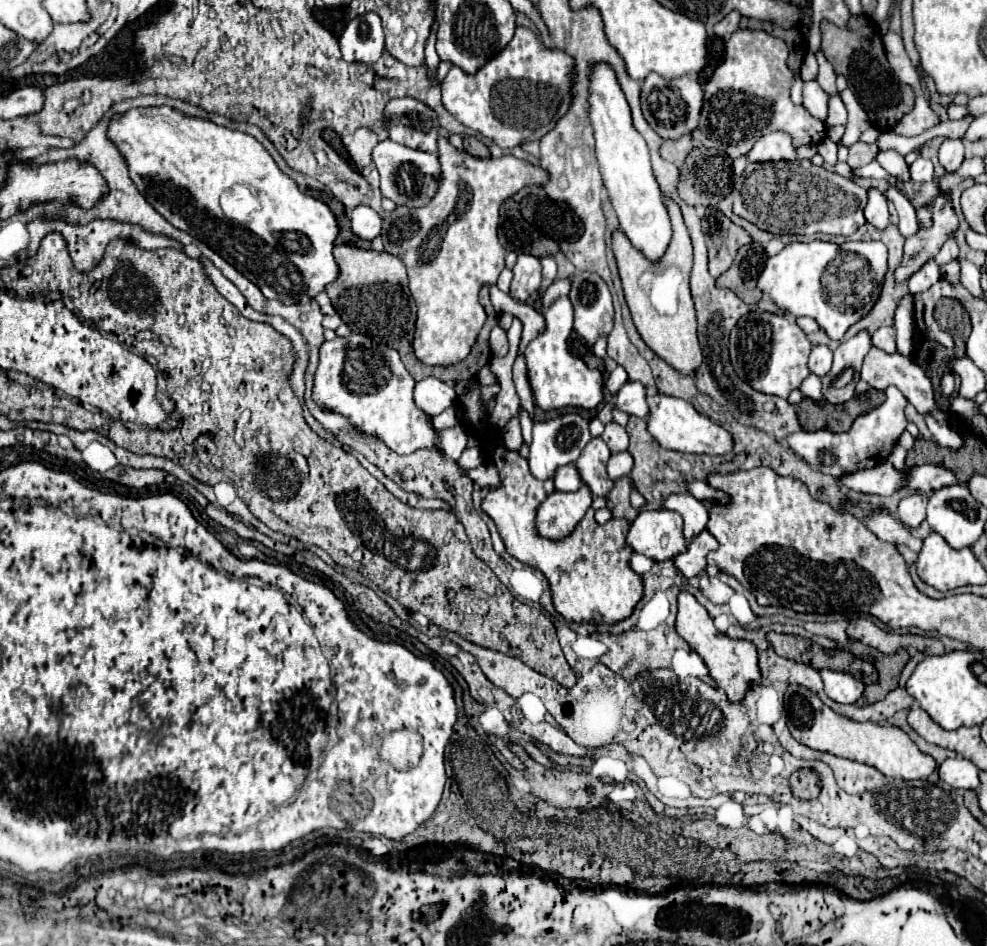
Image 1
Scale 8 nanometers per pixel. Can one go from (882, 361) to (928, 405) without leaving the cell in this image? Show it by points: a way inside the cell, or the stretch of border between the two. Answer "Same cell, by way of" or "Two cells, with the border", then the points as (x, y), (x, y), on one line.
Same cell, by way of (904, 385)

